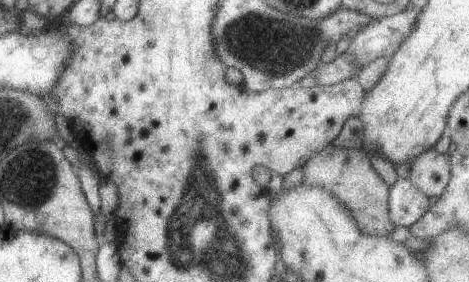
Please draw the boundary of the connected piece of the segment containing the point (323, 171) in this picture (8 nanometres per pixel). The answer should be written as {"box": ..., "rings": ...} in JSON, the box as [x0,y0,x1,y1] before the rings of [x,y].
{"box":[303,145,395,237],"rings":[[[326,145],[303,164],[303,182],[307,185],[321,186],[329,190],[350,211],[362,234],[373,237],[388,237],[395,226],[389,219],[387,184],[375,173],[369,156],[360,148],[335,147]]]}

